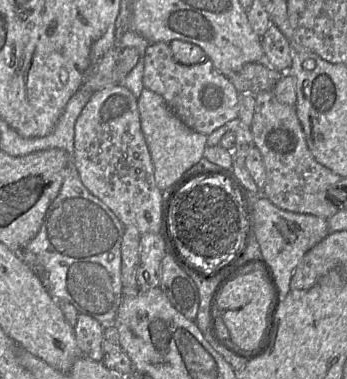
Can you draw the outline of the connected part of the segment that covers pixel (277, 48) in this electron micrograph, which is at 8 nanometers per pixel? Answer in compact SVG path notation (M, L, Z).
M271 23L261 37L261 43L268 65L283 75L286 74L292 64L292 49L289 41L274 23Z

